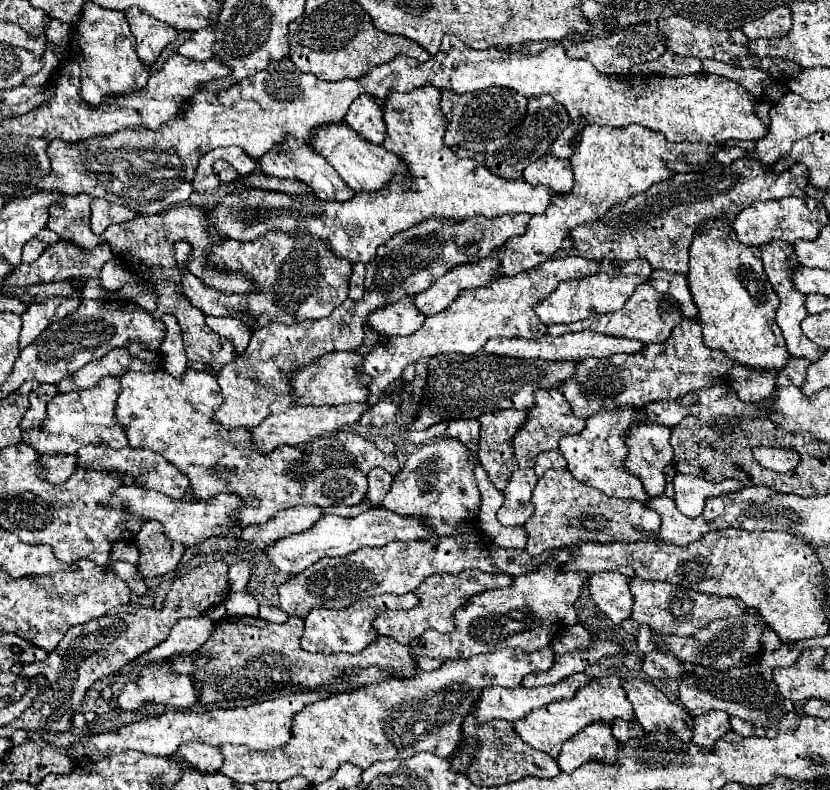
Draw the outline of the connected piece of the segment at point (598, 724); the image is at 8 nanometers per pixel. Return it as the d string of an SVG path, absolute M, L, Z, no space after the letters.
M595 721L583 727L573 739L569 739L557 763L561 771L571 773L589 759L599 759L605 763L617 759L617 739L613 739L611 727L605 721Z

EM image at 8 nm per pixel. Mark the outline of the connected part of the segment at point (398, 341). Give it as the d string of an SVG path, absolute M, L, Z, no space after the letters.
M559 257L559 259L547 259L539 263L537 267L523 271L513 277L501 277L493 279L493 283L479 287L479 289L465 289L461 291L455 301L443 309L441 313L427 317L421 329L417 329L411 335L405 337L385 337L383 341L377 341L371 351L363 357L363 363L357 367L359 373L365 373L371 377L369 383L369 399L365 401L369 407L375 405L381 399L381 393L395 383L403 369L419 359L435 357L441 353L465 353L473 355L483 349L483 345L493 337L521 337L521 339L541 339L547 331L547 325L543 325L533 307L541 303L549 293L557 289L561 281L569 279L581 279L591 273L595 273L599 267L597 261L587 261L583 257Z

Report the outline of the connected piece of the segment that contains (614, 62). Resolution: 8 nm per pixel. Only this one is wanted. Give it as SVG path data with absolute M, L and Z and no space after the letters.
M639 23L639 25L627 27L627 29L621 29L617 33L611 33L609 37L603 37L603 39L593 37L589 41L569 45L567 47L567 57L571 57L571 59L587 59L605 75L621 75L621 73L629 73L633 63L653 61L663 51L665 51L665 45L661 43L661 33L657 31L657 27L653 27L653 23Z

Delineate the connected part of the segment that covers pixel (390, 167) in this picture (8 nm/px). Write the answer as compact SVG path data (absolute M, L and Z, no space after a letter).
M345 121L325 123L325 127L317 127L317 131L313 131L311 137L313 137L313 139L309 139L311 147L329 161L329 165L339 173L339 177L353 191L367 191L367 193L379 191L381 187L385 187L385 183L391 179L393 173L405 173L407 171L407 167L403 165L403 161L397 155L393 155L391 151L387 151L381 145L369 143L369 139L361 137Z

